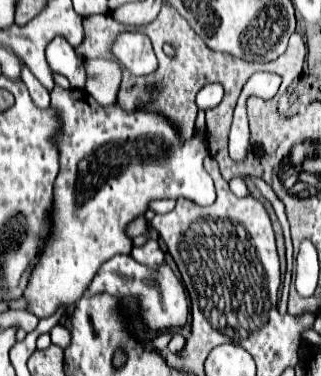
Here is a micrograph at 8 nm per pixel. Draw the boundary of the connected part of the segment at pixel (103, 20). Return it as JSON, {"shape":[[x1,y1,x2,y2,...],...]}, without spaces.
{"shape":[[87,16,83,18,85,40,75,48,79,58,107,58,111,60,109,42,115,40,117,32,129,30,125,24,117,22,111,16]]}

